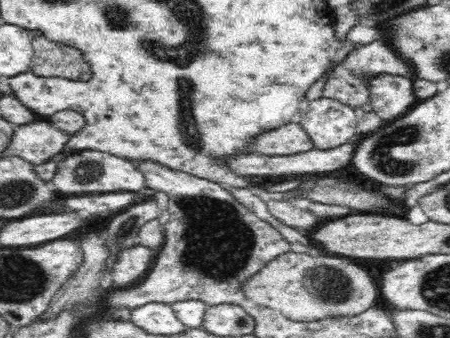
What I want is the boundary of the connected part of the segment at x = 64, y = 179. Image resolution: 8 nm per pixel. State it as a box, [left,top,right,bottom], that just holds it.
[52,150,146,193]

